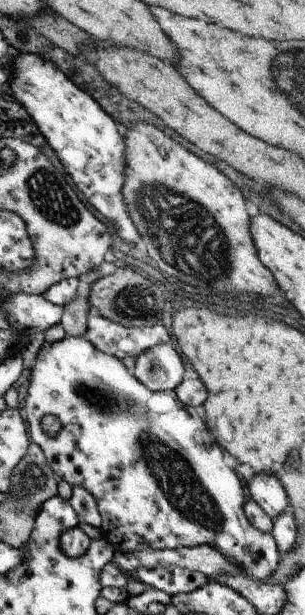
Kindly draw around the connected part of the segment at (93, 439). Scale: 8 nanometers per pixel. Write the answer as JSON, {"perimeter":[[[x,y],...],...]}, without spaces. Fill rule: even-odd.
{"perimeter":[[[64,335],[61,340],[52,343],[43,342],[36,357],[33,360],[33,367],[28,369],[28,385],[26,388],[26,398],[21,411],[22,418],[27,427],[28,436],[32,443],[40,447],[48,466],[56,474],[56,477],[64,479],[71,488],[74,485],[86,489],[96,501],[96,506],[101,518],[99,533],[106,542],[110,544],[114,551],[136,552],[143,550],[172,550],[180,547],[197,547],[208,545],[218,552],[228,557],[231,561],[236,561],[241,568],[241,574],[254,577],[259,582],[268,580],[279,561],[279,552],[271,532],[263,533],[254,528],[243,513],[244,490],[240,485],[240,480],[233,471],[232,463],[216,442],[212,439],[204,422],[198,418],[194,407],[182,404],[173,391],[151,391],[148,390],[138,379],[126,370],[121,359],[115,356],[100,352],[94,348],[84,336],[75,337]],[[46,415],[56,417],[61,424],[60,430],[50,437],[44,434],[41,429],[41,420]]]}

